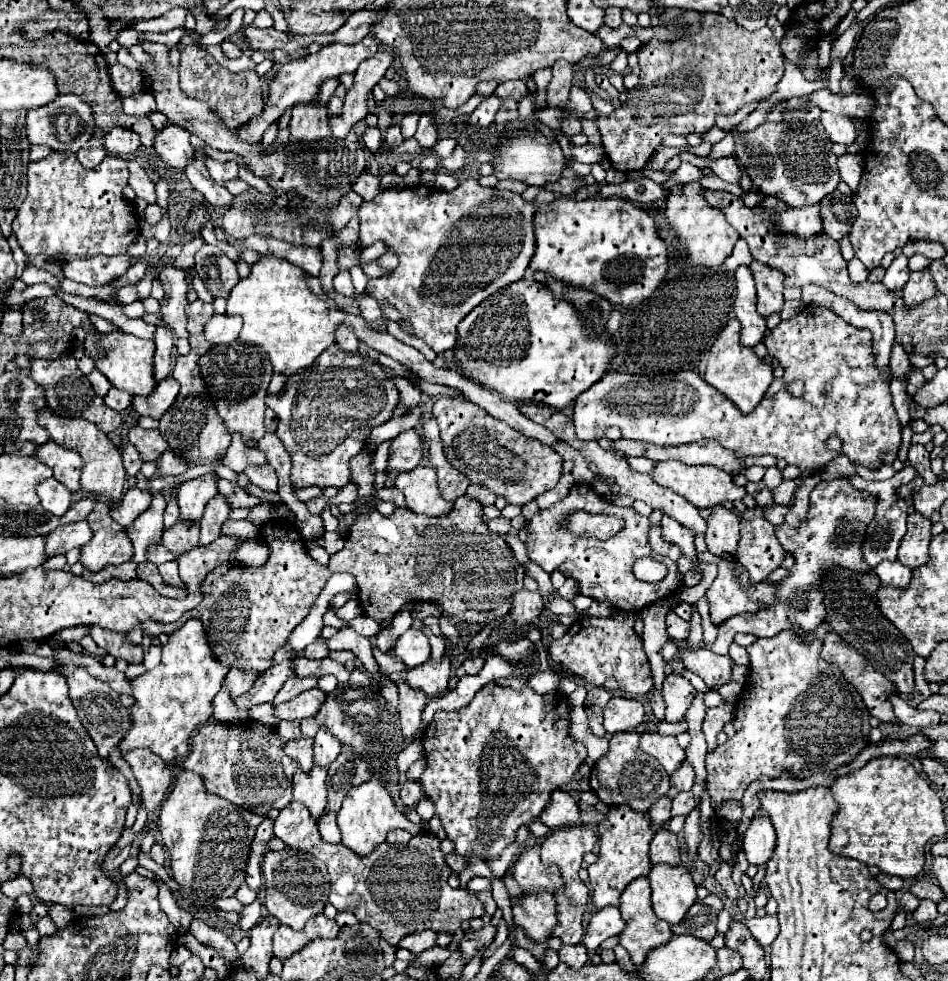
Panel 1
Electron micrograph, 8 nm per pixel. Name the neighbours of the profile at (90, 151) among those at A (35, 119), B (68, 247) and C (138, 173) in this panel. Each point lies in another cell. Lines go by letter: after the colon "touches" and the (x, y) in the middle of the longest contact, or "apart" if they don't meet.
A: touches (87, 141)
B: touches (89, 167)
C: apart

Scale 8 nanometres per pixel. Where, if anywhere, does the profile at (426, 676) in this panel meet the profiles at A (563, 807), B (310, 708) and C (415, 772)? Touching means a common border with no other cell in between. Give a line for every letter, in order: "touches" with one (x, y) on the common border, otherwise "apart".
A: apart
B: apart
C: apart

